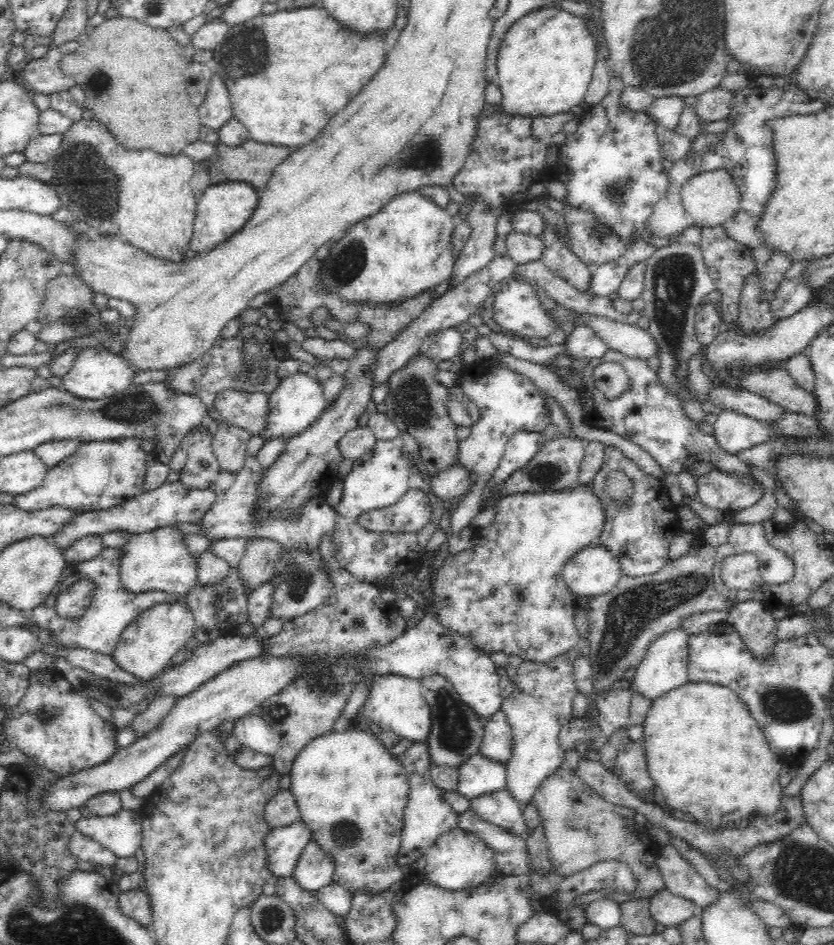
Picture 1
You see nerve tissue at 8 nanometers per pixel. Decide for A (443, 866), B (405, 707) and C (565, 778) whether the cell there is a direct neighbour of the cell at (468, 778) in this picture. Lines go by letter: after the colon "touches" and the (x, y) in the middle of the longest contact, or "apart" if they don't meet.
A: apart
B: apart
C: apart

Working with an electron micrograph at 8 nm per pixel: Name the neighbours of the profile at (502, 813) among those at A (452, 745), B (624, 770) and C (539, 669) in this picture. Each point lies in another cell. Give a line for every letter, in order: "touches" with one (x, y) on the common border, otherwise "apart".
A: apart
B: apart
C: touches (513, 796)

